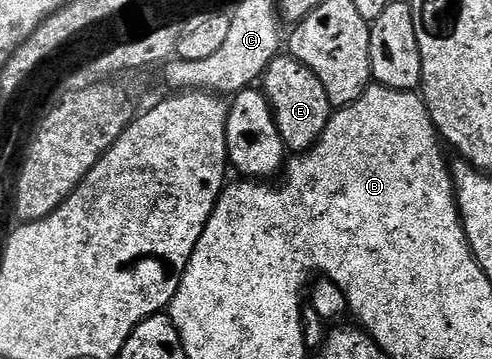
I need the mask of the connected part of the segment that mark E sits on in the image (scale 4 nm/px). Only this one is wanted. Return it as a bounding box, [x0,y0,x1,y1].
[261,53,333,153]

